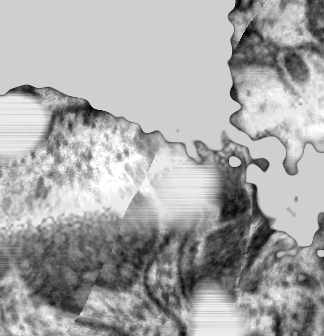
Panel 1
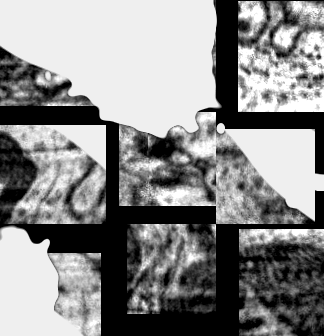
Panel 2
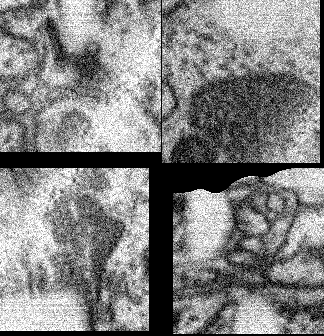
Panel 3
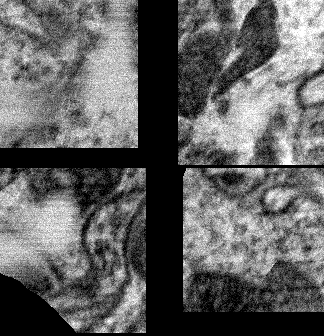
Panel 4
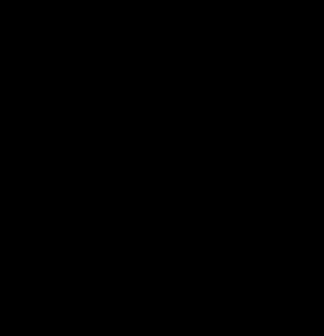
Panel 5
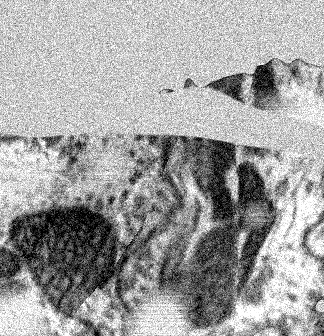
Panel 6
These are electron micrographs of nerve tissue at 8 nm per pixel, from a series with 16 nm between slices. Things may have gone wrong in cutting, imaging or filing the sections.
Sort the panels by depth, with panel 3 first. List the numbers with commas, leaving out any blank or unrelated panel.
3, 1, 6, 2, 4

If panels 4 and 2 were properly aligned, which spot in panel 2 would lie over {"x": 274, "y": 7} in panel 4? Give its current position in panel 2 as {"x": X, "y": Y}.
{"x": 13, "y": 139}

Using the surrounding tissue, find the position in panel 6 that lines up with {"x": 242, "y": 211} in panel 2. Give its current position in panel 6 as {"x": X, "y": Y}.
{"x": 142, "y": 159}

